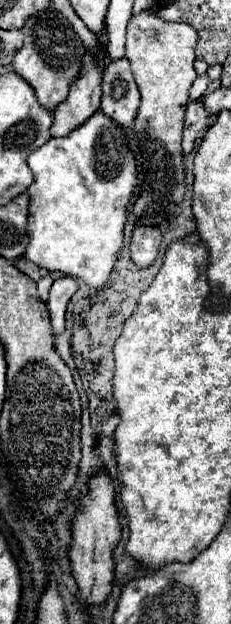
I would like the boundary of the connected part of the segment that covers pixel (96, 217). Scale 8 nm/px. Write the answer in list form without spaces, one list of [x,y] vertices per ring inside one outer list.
[[[98,110],[68,136],[50,138],[44,146],[34,150],[28,156],[28,166],[34,172],[34,184],[28,188],[30,244],[24,258],[38,264],[40,268],[46,268],[48,272],[76,276],[84,280],[90,288],[100,288],[118,262],[128,202],[134,194],[134,188],[138,186],[134,152],[130,150],[130,146],[126,146],[122,128]]]

